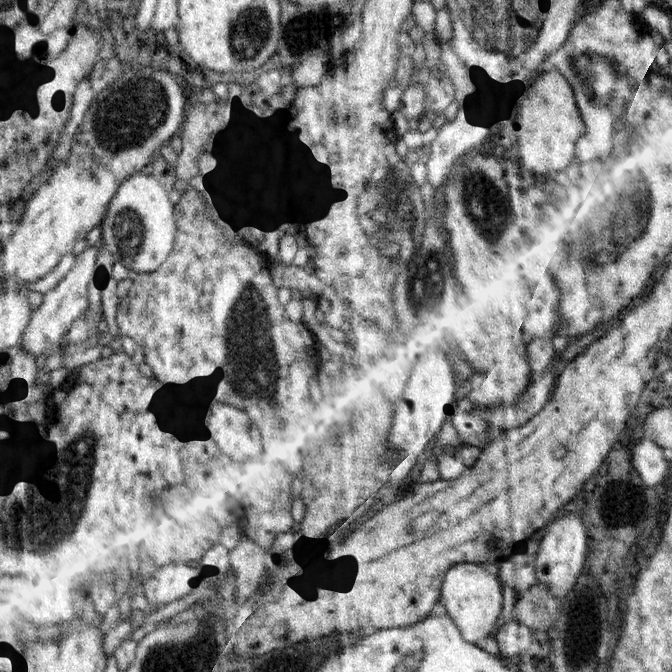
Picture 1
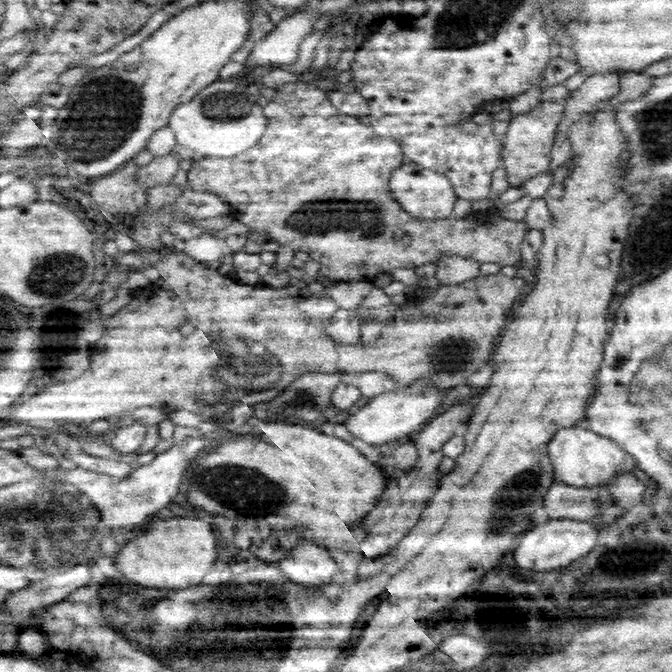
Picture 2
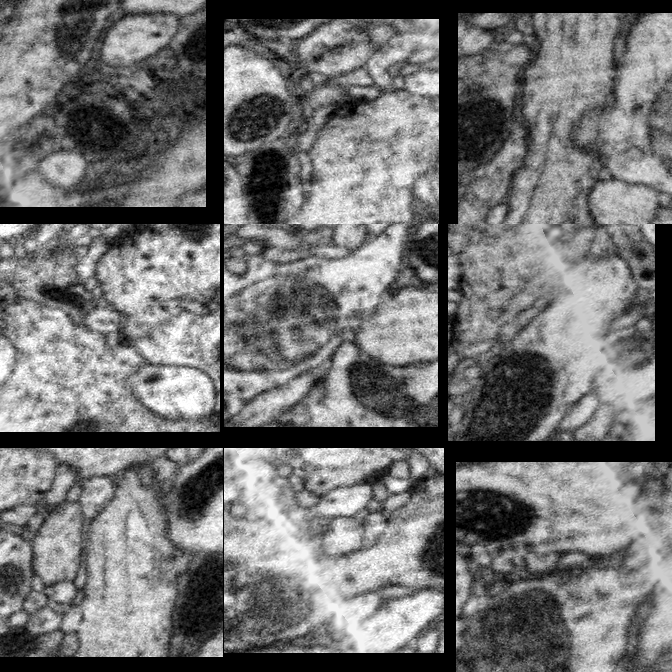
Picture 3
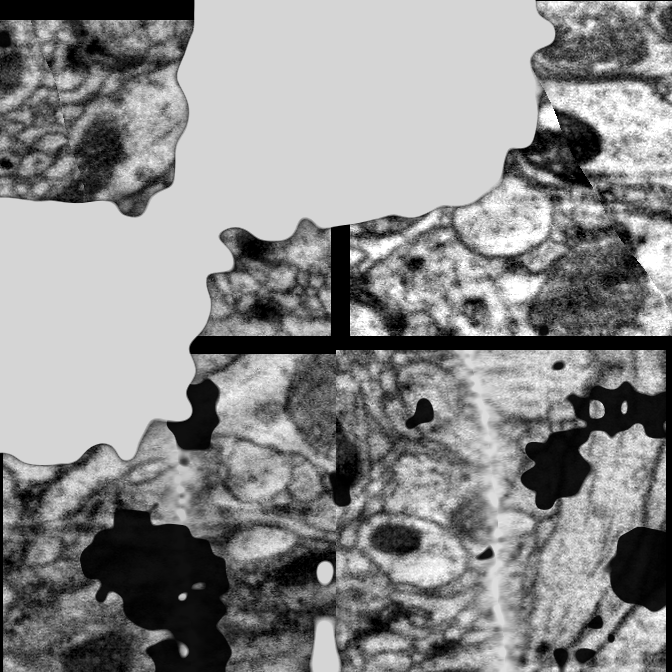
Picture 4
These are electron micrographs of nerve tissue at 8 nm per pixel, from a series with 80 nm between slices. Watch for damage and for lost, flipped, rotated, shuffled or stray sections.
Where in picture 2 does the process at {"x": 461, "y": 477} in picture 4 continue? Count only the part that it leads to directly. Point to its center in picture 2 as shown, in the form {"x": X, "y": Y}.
{"x": 467, "y": 161}

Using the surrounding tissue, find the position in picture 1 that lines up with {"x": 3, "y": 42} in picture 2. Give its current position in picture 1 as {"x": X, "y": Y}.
{"x": 45, "y": 22}

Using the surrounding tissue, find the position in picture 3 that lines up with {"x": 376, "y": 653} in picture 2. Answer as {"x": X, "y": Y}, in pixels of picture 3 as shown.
{"x": 652, "y": 651}

